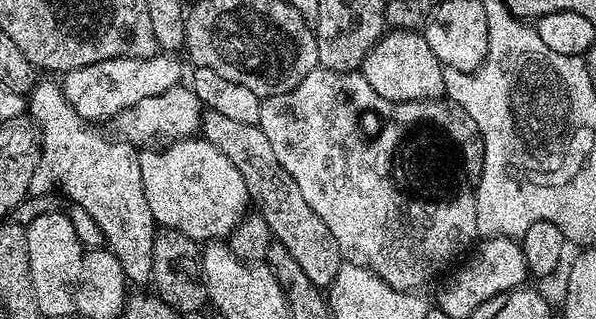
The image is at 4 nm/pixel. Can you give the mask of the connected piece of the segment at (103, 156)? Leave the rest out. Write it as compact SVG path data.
M34 82L27 96L27 111L35 120L42 138L39 165L29 182L29 195L57 192L70 204L87 209L102 230L108 250L113 252L125 271L126 280L130 284L148 284L153 278L155 233L159 227L147 206L147 193L143 193L138 148L124 141L112 143L96 135L89 128L92 126L71 109L56 82Z

